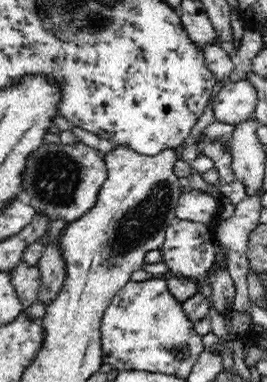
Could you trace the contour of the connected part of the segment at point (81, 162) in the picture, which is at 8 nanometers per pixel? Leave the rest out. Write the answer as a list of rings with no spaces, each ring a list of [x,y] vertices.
[[[50,139],[28,161],[23,192],[32,197],[30,205],[37,215],[46,214],[52,220],[62,218],[71,223],[82,218],[95,206],[107,176],[103,154],[97,150],[79,140],[76,145],[63,145],[56,139]]]

